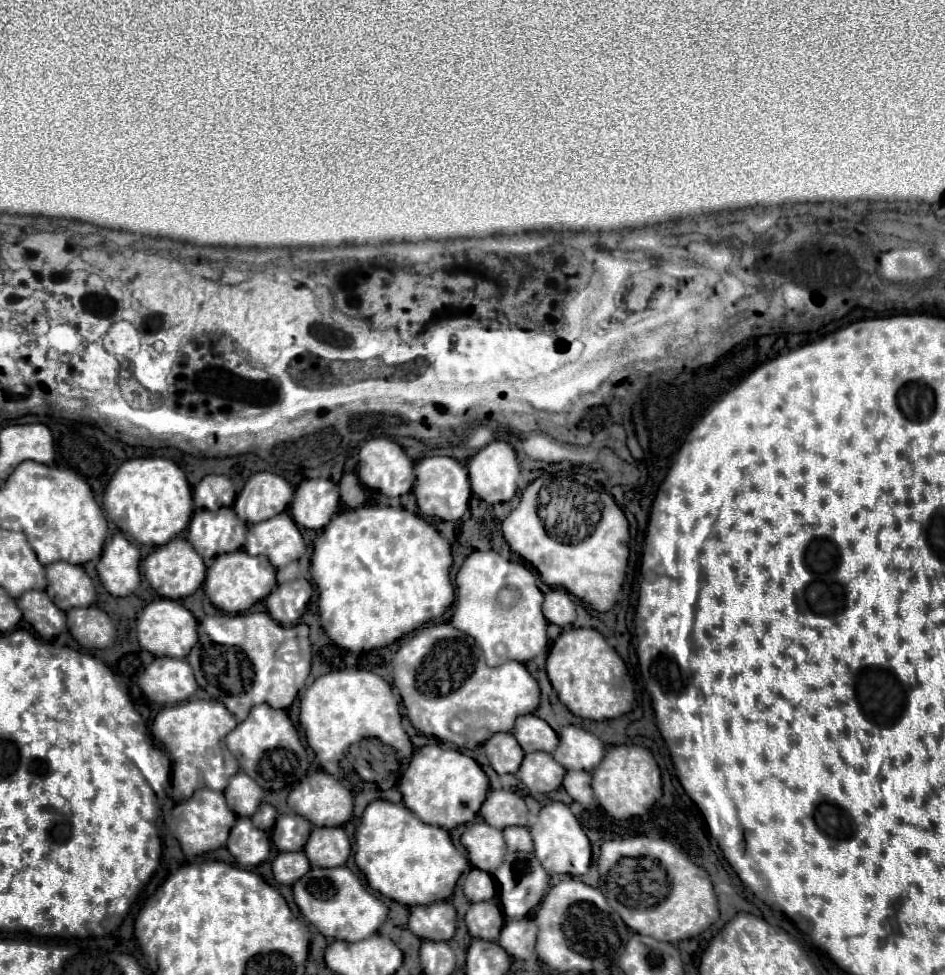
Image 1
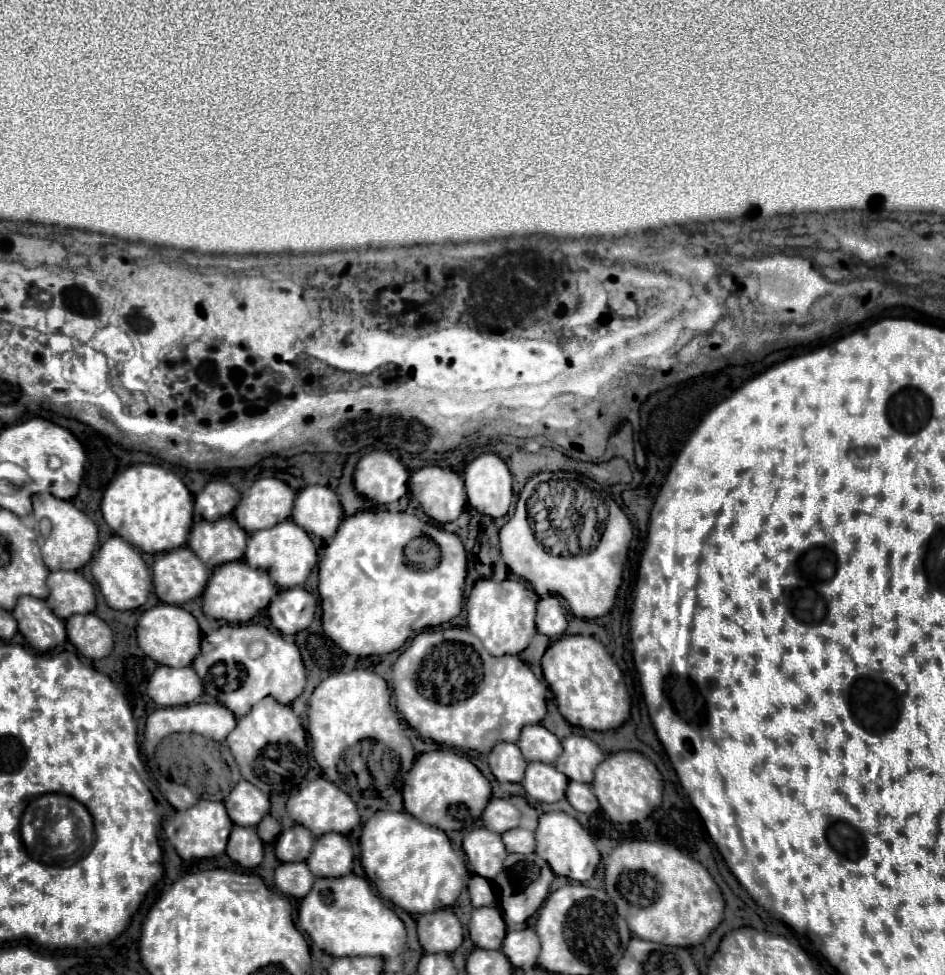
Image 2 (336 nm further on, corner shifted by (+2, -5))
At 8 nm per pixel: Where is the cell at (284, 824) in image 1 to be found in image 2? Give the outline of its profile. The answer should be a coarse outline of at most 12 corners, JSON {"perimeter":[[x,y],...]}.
{"perimeter":[[303,825],[285,829],[275,843],[279,861],[305,861],[315,837]]}

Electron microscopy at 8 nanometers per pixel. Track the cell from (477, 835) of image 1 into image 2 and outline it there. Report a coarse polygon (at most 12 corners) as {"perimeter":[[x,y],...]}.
{"perimeter":[[465,833],[467,869],[495,879],[507,857],[501,835]]}

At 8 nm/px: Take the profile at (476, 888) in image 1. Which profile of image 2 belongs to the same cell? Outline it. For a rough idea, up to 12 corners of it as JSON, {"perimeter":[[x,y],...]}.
{"perimeter":[[473,875],[467,889],[473,907],[493,905],[487,879]]}

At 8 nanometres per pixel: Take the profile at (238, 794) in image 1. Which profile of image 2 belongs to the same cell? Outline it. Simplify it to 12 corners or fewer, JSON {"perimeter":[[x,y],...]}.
{"perimeter":[[241,779],[225,807],[235,825],[257,825],[269,795]]}

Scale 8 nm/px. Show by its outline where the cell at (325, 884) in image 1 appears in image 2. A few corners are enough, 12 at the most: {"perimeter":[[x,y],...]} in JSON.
{"perimeter":[[357,875],[315,879],[299,927],[335,957],[397,957],[405,925]]}

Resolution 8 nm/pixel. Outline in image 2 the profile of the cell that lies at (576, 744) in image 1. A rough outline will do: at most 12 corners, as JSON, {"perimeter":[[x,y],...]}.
{"perimeter":[[583,735],[563,739],[555,761],[571,781],[591,783],[605,759],[597,743]]}

